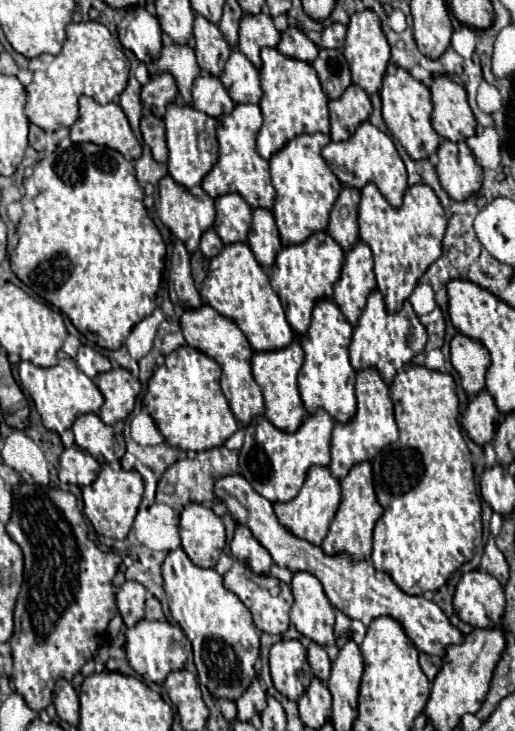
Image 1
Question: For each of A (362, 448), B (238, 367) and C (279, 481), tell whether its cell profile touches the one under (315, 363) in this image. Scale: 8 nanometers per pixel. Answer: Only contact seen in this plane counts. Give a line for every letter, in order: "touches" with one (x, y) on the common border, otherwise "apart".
A: touches (356, 402)
B: apart
C: touches (325, 411)

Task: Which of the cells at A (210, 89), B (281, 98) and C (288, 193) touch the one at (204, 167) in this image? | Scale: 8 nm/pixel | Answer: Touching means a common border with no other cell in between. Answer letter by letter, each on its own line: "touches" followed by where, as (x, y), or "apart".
A: touches (203, 111)
B: apart
C: apart

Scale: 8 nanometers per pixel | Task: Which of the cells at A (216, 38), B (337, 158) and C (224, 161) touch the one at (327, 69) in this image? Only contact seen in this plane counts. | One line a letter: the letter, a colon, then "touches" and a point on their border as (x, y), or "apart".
A: apart
B: apart
C: apart

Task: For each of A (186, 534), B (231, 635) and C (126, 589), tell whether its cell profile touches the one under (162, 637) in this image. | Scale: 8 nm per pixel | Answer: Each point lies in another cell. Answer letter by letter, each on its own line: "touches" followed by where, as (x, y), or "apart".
A: apart
B: touches (181, 629)
C: touches (134, 623)

